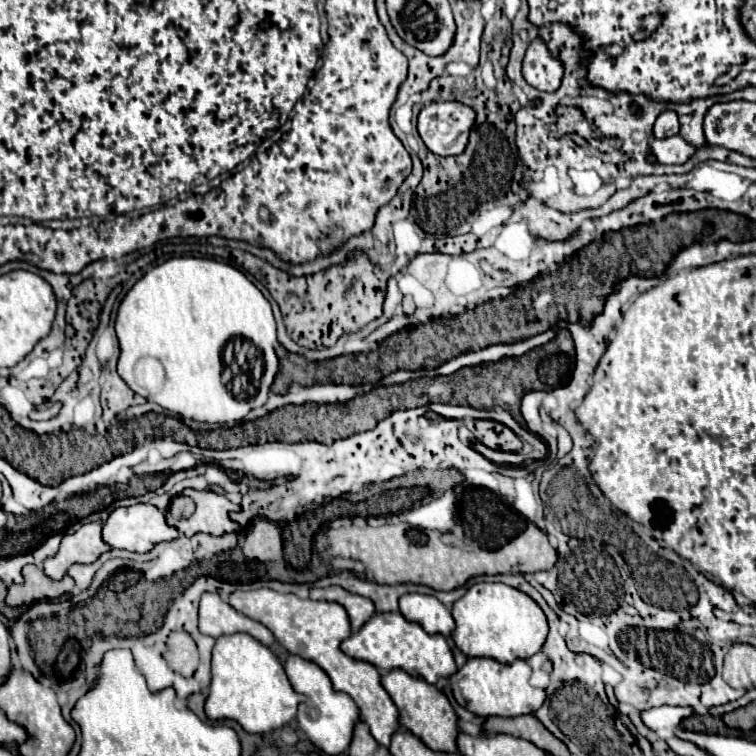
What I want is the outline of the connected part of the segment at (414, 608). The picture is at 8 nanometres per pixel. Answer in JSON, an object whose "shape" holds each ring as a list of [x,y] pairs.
{"shape":[[[405,593],[399,599],[399,609],[405,619],[419,623],[427,633],[439,633],[443,637],[451,635],[455,629],[455,621],[447,607],[433,595]]]}

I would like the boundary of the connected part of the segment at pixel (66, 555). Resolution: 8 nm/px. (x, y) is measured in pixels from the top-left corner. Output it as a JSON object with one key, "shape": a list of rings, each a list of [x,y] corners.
{"shape":[[[83,523],[75,533],[65,535],[57,555],[49,557],[45,573],[51,579],[61,579],[73,563],[93,563],[111,547],[101,539],[101,523]]]}

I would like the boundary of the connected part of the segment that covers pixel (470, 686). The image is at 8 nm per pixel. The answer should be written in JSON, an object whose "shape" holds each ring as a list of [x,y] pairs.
{"shape":[[[471,657],[461,669],[457,669],[457,673],[449,677],[449,689],[461,707],[479,717],[517,717],[537,711],[545,701],[545,691],[531,687],[529,677],[531,667],[523,659],[517,659],[511,665],[503,665],[495,659]]]}

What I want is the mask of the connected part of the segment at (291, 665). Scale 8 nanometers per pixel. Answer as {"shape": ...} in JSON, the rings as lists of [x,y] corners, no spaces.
{"shape":[[[289,655],[283,667],[285,667],[285,673],[287,673],[291,685],[295,687],[295,691],[307,697],[305,703],[301,703],[299,711],[297,711],[297,723],[299,723],[301,731],[309,737],[309,741],[313,745],[317,745],[325,753],[329,753],[329,755],[343,753],[349,747],[353,727],[359,721],[359,709],[357,709],[355,701],[347,693],[335,691],[327,673],[319,665],[305,661],[299,655]]]}

